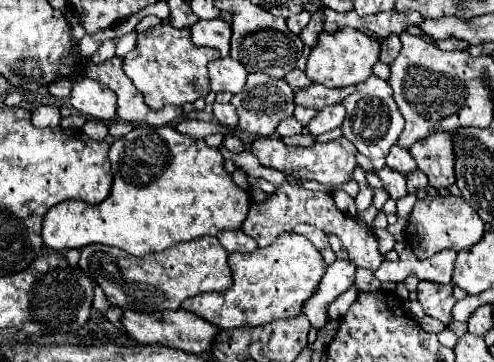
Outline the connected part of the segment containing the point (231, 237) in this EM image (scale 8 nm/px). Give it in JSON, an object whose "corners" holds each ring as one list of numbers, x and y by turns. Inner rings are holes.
{"corners":[[220,231,220,235,216,235,216,237,228,253,254,251,258,247,256,241,252,237,248,237,246,233,242,233,242,231]]}

